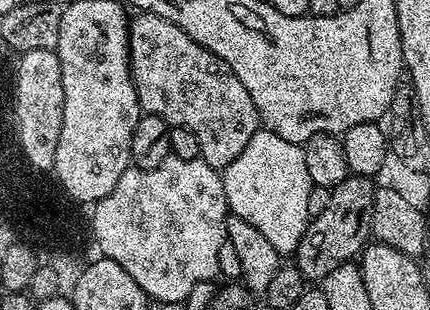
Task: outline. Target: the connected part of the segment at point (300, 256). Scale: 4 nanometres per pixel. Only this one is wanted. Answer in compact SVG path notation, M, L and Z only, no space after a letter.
M348 175L348 177L346 177L342 183L340 183L340 185L336 185L335 188L331 190L331 194L329 195L329 204L325 207L325 211L321 211L321 215L311 218L307 230L305 231L305 235L301 239L299 246L295 248L293 254L293 260L295 260L293 261L294 268L299 269L301 271L301 275L308 282L322 283L323 280L329 275L329 271L337 271L337 267L354 262L356 258L362 254L365 246L368 244L369 238L371 237L371 216L373 215L373 199L375 198L376 188L376 182L370 177L357 177L354 175Z

